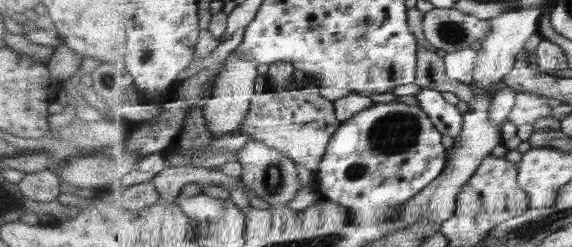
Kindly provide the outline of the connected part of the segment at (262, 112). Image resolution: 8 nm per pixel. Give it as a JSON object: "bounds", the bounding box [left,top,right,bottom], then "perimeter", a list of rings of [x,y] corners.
{"bounds":[240,76,341,211],"perimeter":[[[260,76],[256,97],[253,98],[245,123],[241,125],[240,134],[249,134],[253,139],[263,141],[267,146],[281,151],[285,156],[292,158],[297,165],[310,171],[313,178],[311,184],[301,188],[297,197],[293,197],[293,200],[285,205],[291,210],[304,211],[324,198],[321,182],[318,181],[319,166],[333,135],[341,128],[341,123],[337,118],[334,102],[323,98],[321,94],[313,94],[305,88],[278,92],[270,86],[267,76]]]}

